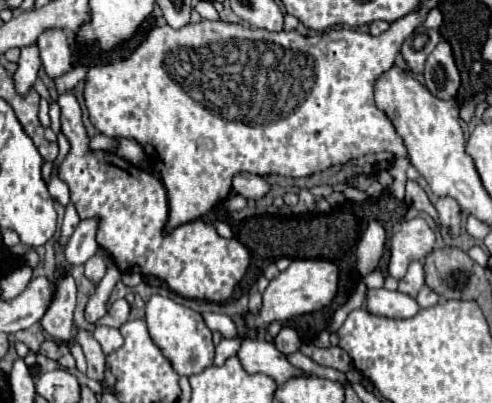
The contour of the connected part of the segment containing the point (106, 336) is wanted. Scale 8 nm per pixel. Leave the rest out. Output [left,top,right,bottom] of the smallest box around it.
[94,326,124,354]

